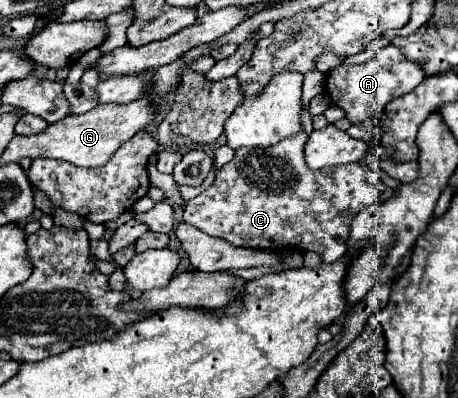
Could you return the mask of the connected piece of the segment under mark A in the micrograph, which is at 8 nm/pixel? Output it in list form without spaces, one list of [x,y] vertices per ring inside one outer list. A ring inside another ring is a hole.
[[[391,44],[391,46],[381,48],[371,60],[367,60],[363,64],[353,64],[353,66],[341,64],[341,66],[329,70],[325,74],[325,90],[327,90],[329,98],[333,100],[333,104],[343,106],[347,118],[353,124],[359,124],[371,116],[383,114],[385,106],[393,98],[407,94],[417,84],[421,84],[423,78],[425,78],[423,64],[405,58],[405,54]],[[327,78],[329,78],[329,88],[327,88]]]

